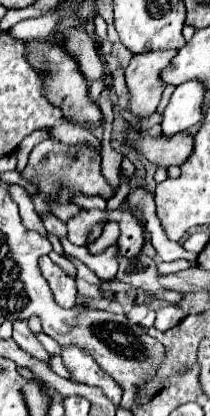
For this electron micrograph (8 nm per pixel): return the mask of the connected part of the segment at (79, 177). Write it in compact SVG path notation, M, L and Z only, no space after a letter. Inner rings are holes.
M46 139L34 147L26 169L22 171L22 177L28 181L34 181L40 187L40 195L32 197L36 211L50 213L50 207L46 203L48 199L70 203L72 189L82 189L86 195L100 195L104 199L112 197L112 187L106 183L100 171L100 155L90 147L68 147L68 145L58 143L56 139ZM66 151L76 151L76 159L70 159Z

